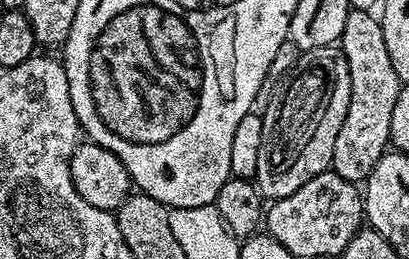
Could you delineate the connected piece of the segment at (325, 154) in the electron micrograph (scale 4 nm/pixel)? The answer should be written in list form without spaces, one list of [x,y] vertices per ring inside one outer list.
[[[340,45],[320,46],[310,50],[302,50],[299,54],[300,69],[318,70],[327,68],[331,84],[328,85],[328,99],[321,114],[311,119],[310,135],[306,135],[301,145],[301,152],[296,153],[286,165],[267,167],[264,164],[257,169],[255,185],[261,192],[262,199],[276,200],[283,196],[291,196],[291,192],[299,192],[307,180],[319,176],[333,164],[335,140],[339,137],[339,128],[343,128],[343,120],[347,116],[347,104],[351,104],[351,76],[347,72],[347,56],[341,51]]]

